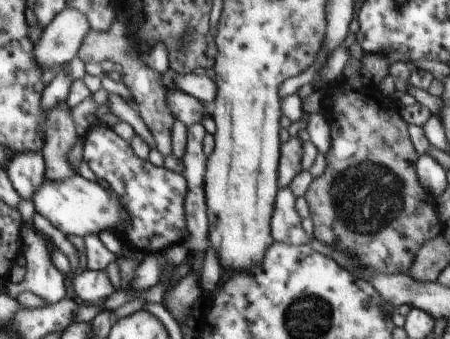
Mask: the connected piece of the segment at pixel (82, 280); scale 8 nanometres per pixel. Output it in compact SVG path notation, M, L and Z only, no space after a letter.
M78 271L73 285L76 296L87 305L101 303L116 291L105 271Z

